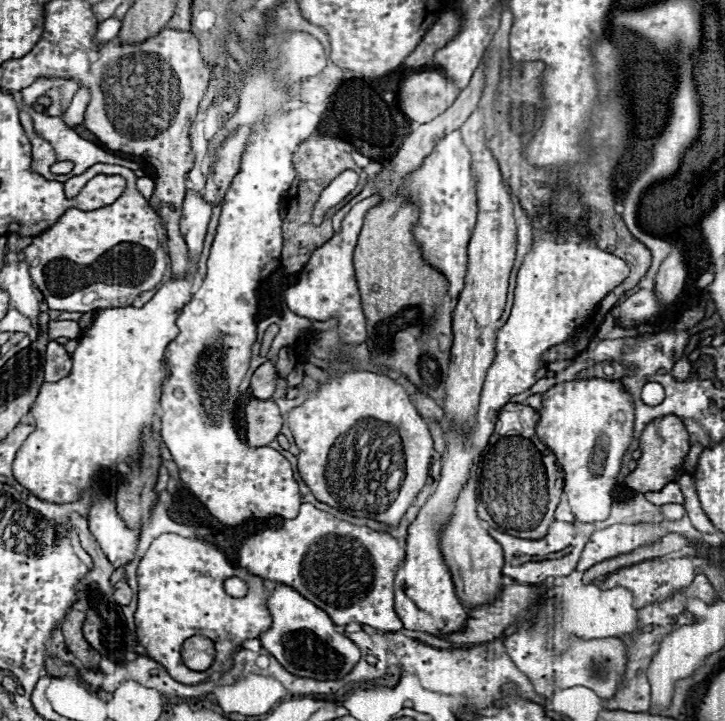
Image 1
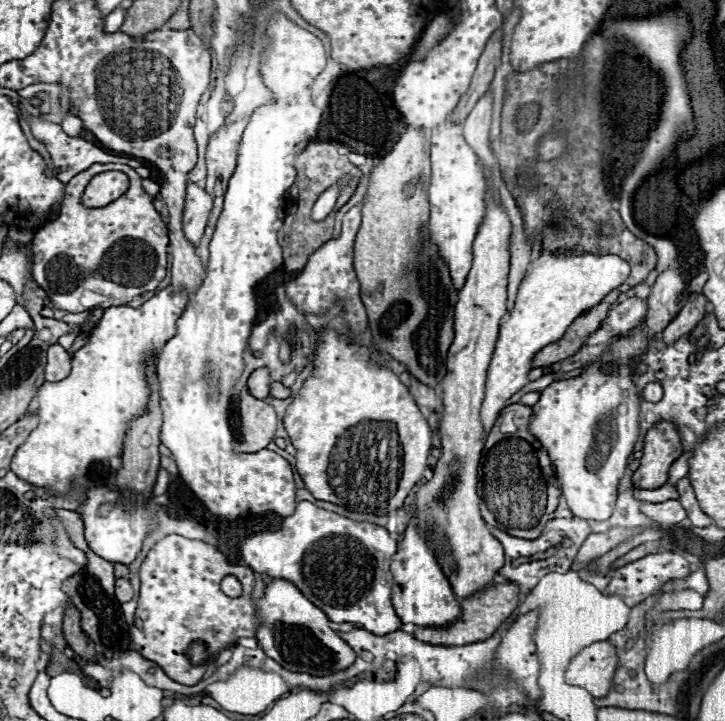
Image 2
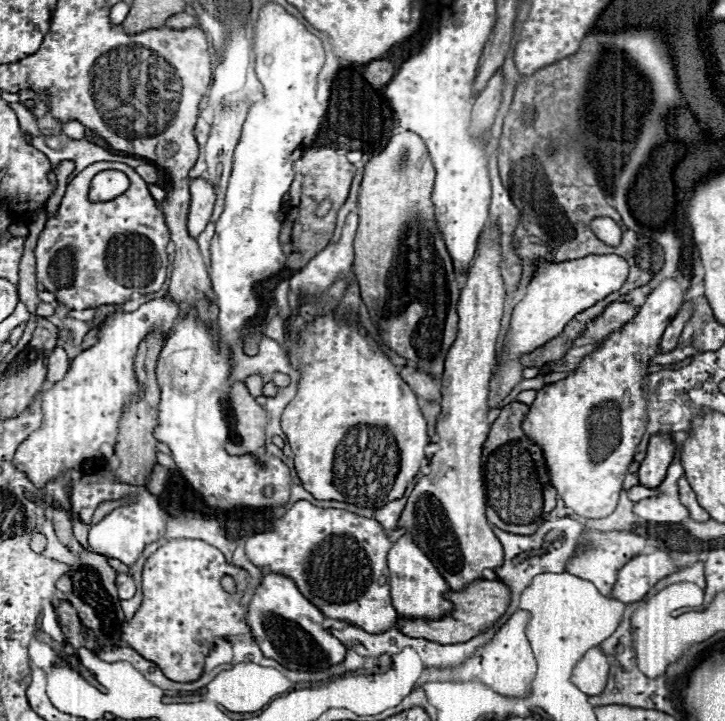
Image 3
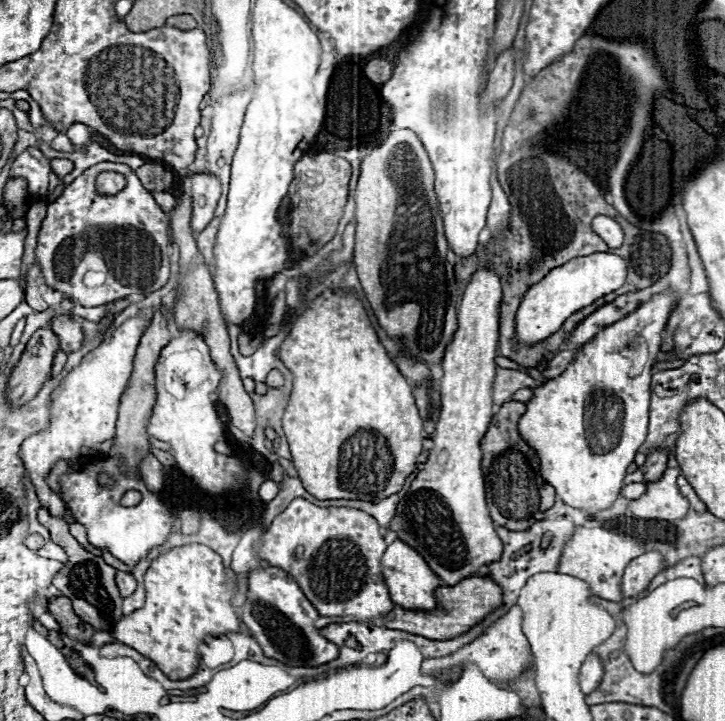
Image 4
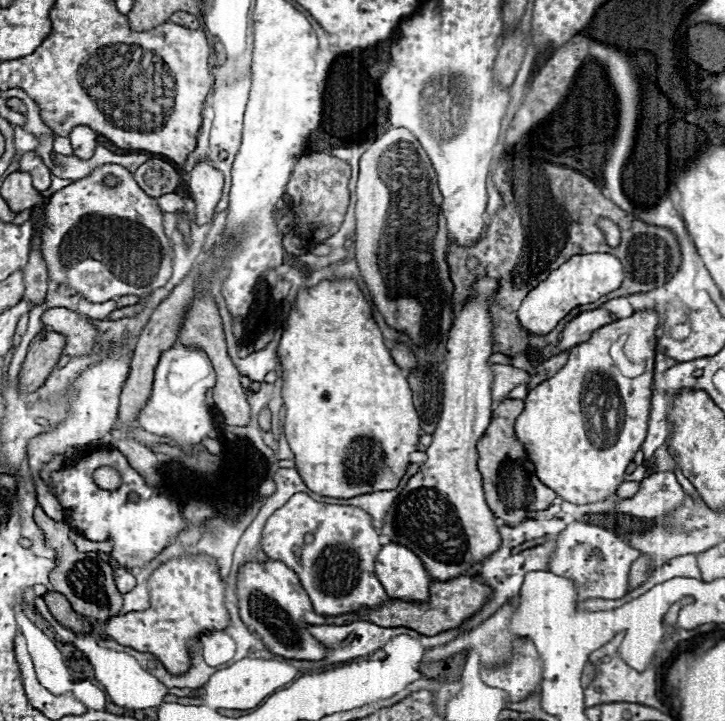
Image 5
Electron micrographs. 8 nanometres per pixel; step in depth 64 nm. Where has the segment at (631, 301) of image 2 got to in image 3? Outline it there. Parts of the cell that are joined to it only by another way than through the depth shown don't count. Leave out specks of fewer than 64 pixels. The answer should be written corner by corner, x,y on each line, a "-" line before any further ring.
612,302
608,308
586,328
582,336
600,336
606,338
610,332
620,330
624,324
628,324
640,308
634,308
630,302

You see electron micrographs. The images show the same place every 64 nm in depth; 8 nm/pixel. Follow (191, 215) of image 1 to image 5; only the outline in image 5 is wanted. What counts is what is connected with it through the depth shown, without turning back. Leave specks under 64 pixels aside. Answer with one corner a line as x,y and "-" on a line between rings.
198,162
190,172
188,186
190,186
190,196
196,204
194,208
196,224
202,226
212,220
214,208
222,194
222,184
224,184
224,176
208,162

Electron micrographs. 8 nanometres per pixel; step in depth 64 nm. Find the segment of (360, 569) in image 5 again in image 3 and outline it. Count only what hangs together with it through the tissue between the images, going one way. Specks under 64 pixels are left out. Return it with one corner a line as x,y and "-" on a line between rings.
298,500
274,522
272,532
248,538
246,556
258,568
268,568
274,574
292,578
300,592
318,606
326,618
346,620
370,634
380,634
392,630
398,620
390,602
390,572
386,560
390,548
392,542
376,520

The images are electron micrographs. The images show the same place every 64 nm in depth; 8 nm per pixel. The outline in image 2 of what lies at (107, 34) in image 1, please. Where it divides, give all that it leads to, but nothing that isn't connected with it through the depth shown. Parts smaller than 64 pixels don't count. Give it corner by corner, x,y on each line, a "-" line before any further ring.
116,8
112,14
106,16
106,20
104,20
104,32
106,32
106,34
118,32
120,26
122,26
122,22
124,22
124,10

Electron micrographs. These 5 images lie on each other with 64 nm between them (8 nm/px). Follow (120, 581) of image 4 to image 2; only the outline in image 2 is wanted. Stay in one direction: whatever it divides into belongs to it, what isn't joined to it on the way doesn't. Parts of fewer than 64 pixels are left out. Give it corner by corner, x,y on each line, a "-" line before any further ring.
126,578
116,580
116,598
120,602
128,602
128,600
132,600
132,596
134,596
134,590
132,590
130,582

